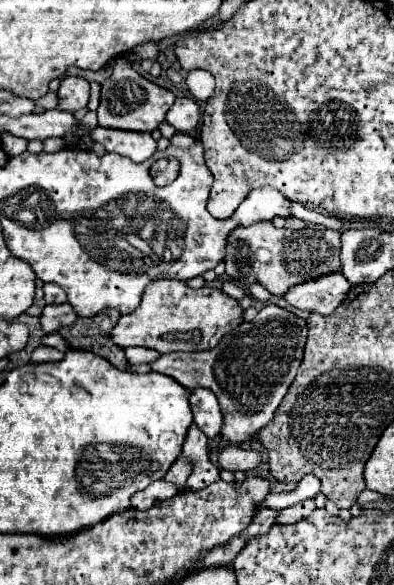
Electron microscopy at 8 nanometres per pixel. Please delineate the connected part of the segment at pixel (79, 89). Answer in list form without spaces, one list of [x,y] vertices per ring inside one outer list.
[[[63,77],[57,95],[59,95],[57,109],[75,113],[87,107],[89,103],[89,83],[81,77]]]

